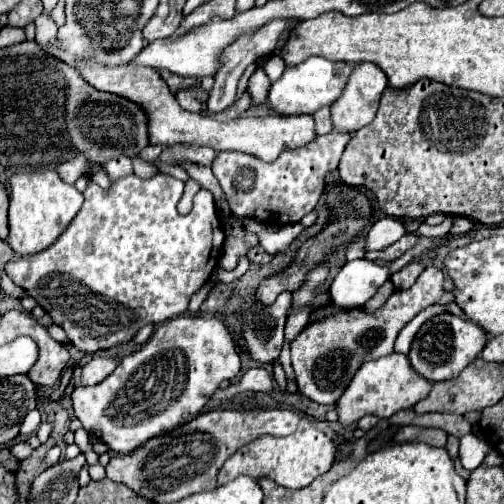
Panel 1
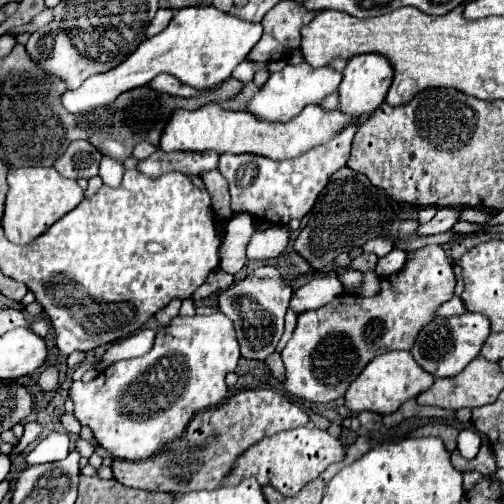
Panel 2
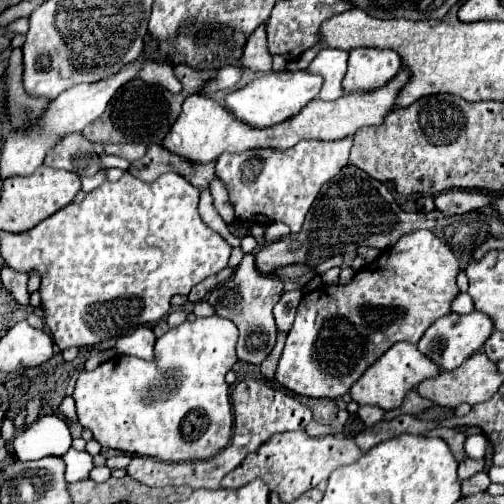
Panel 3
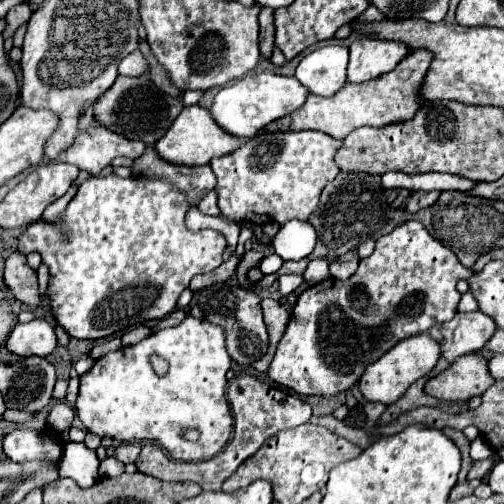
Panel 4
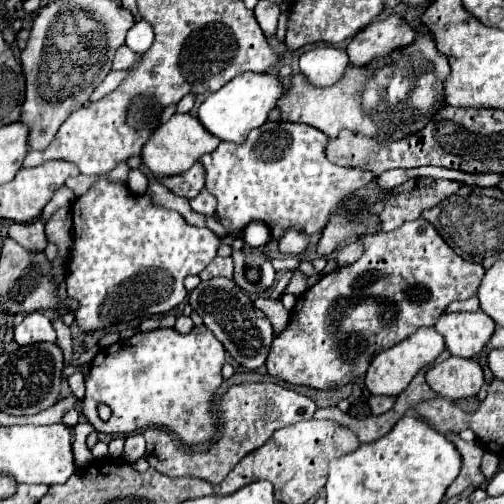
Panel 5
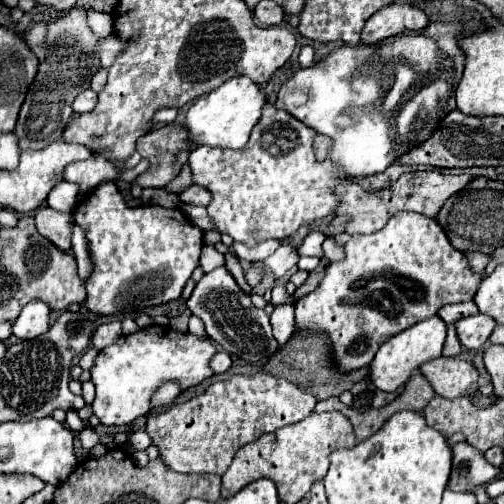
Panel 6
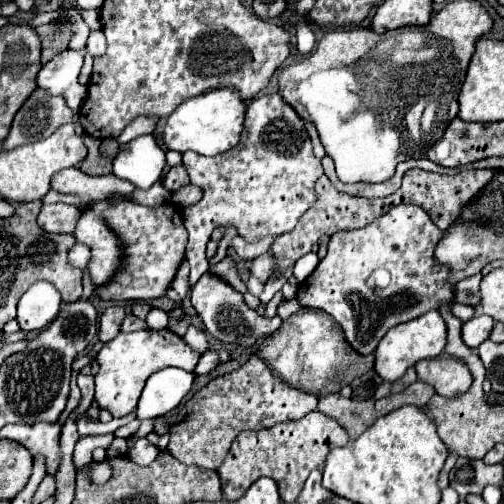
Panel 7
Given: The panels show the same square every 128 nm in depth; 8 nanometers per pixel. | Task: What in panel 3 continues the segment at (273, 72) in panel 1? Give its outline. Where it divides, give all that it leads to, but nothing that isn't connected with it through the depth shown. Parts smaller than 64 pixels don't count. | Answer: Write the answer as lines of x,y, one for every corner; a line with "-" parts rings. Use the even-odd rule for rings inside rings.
234,68
218,70
218,72
216,72
216,78
210,80
208,84
204,84
204,88
202,88
198,94
208,94
208,92
222,90
222,88
230,88
230,86
234,86
234,84
240,80
240,76
242,76
242,72
236,72

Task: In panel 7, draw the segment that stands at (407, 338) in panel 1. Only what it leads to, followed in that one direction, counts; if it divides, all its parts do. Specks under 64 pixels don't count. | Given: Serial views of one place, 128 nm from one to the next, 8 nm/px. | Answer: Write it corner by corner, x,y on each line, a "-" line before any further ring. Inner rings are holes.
452,304
452,314
456,318
460,318
462,322
468,322
472,316
474,316
474,308
472,306
462,306
462,304

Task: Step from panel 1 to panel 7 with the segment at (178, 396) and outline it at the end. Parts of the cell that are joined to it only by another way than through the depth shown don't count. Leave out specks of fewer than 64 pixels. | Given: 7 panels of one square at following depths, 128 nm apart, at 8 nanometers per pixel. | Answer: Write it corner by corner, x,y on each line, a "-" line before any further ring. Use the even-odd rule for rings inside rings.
138,330
138,332
120,332
114,340
106,342
98,352
96,360
100,364
96,378
96,402
100,408
108,410
112,416
126,416
130,414
140,398
140,392
150,374
176,366
188,372
194,372
200,354
190,350
188,344
170,330

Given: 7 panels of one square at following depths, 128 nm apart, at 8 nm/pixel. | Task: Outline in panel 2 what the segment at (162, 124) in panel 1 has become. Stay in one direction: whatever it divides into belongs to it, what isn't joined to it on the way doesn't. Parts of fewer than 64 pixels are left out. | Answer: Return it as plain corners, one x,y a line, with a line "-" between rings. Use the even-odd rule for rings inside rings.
206,104
196,110
180,110
172,114
164,136
160,138
160,150
164,152
208,152
214,150
218,154
258,154
272,160
296,158
306,150
330,142
338,132
342,132
350,124
358,124
360,118
344,114
342,110
324,110
318,104
306,106
296,118
290,122
264,122
256,120
250,112
232,112
224,110
218,104

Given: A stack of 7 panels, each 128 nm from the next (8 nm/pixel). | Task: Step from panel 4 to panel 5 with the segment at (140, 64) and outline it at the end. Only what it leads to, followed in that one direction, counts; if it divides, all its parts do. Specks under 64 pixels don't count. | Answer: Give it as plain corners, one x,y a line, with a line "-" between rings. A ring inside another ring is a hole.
124,44
124,46
120,46
120,48
116,50
116,54
114,54
112,70
126,70
126,68
130,68
130,66
134,64
134,60
136,60
136,52
132,52
132,50

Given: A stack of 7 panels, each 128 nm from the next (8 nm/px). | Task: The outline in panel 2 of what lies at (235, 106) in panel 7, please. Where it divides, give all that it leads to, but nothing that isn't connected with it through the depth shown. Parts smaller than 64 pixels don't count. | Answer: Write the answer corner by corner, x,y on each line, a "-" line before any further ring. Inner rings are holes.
308,62
300,64
288,64
282,72
270,74
266,84
246,102
246,108
250,114
254,114
258,120
266,122
288,122
292,120
306,104
320,104
328,92
334,92
342,80
342,74
334,72
328,66
312,68

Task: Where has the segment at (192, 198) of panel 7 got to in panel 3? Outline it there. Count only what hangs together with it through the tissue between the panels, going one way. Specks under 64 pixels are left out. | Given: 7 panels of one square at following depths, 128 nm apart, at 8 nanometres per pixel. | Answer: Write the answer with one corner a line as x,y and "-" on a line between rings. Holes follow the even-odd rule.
218,178
212,180
212,184
210,184
210,194
212,194
212,198
214,198
214,208
216,208
216,212
222,216
226,224
232,223
236,219
235,213
232,212
232,206
228,204
228,192
226,192
224,184
222,184

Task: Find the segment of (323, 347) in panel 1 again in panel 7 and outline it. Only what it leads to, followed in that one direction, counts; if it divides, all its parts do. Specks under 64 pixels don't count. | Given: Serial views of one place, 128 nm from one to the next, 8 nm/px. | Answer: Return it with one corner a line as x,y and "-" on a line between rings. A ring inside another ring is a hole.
400,204
364,228
336,232
328,242
326,258
320,260
318,268
300,284
296,298
302,306
322,308
328,312
342,326
350,346
360,354
370,354
390,328
418,318
428,310
436,310
440,300
452,302
452,286
446,284
448,268
434,264
434,248
440,236
442,230
432,224
430,216
422,208

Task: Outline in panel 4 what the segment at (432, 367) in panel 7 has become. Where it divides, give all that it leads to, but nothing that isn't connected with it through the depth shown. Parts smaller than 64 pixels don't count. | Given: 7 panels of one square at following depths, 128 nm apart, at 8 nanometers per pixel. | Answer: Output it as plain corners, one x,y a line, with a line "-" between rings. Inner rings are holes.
468,354
454,360
444,372
426,382
424,392
438,400
462,402
472,396
482,396
482,392
494,384
488,372
486,358
478,354

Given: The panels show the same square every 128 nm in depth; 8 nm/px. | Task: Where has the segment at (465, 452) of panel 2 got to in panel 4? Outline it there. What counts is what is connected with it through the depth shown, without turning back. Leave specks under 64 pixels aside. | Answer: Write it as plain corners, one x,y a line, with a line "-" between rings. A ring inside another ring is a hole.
476,438
474,442
472,442
472,448
470,448
470,456
474,458
474,460
482,460
482,458
488,458
488,456
492,456
492,448
484,442
484,438

